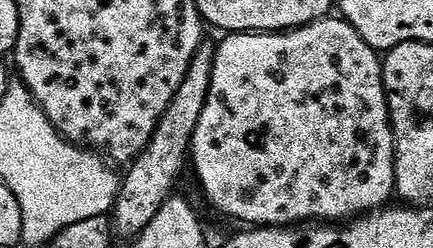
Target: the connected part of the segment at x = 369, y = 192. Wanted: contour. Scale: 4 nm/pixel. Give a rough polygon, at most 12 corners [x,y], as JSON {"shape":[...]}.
{"shape":[[339,16],[219,39],[190,151],[256,228],[385,207],[381,55]]}

